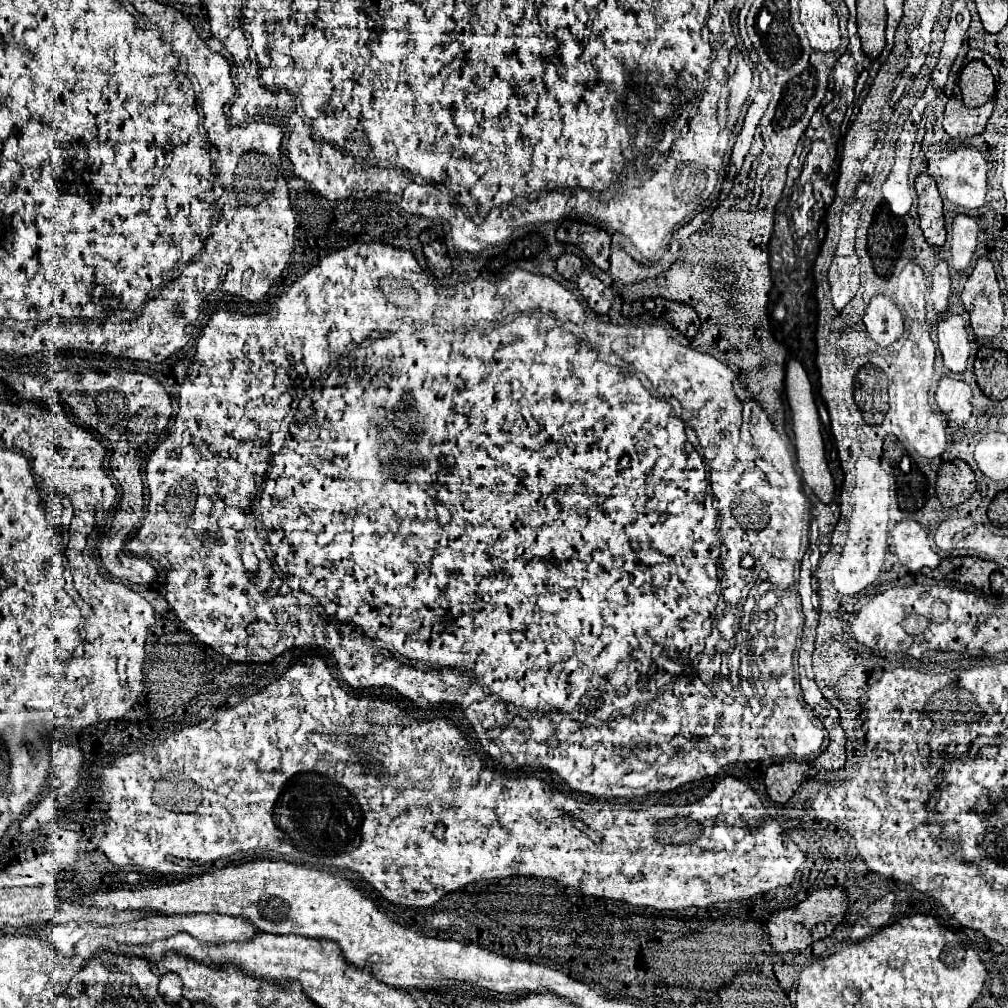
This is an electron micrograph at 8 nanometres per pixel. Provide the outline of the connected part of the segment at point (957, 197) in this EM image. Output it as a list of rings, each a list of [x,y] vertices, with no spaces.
[[[975,147],[949,151],[939,163],[945,197],[965,209],[979,209],[987,193],[987,163]]]

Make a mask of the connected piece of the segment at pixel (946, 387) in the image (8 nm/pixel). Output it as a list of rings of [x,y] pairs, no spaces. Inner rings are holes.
[[[943,377],[939,381],[935,401],[939,409],[959,425],[971,415],[971,387],[965,381]]]

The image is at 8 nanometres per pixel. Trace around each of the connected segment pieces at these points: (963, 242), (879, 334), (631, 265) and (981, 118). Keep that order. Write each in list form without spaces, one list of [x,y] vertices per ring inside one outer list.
[[[957,215],[951,231],[951,265],[957,271],[969,267],[977,247],[977,223],[969,215]]]
[[[873,295],[869,301],[865,315],[863,315],[865,329],[869,337],[879,343],[881,347],[891,345],[903,333],[903,317],[901,311],[891,297],[887,295]]]
[[[613,251],[611,253],[611,267],[609,273],[615,281],[621,283],[639,283],[639,279],[647,279],[651,273],[651,267],[637,263],[631,255],[625,251]]]
[[[953,95],[945,107],[943,129],[953,139],[973,137],[985,129],[985,123],[991,117],[991,113],[993,113],[993,101],[989,101],[981,107],[969,109],[969,107],[965,107],[961,95]]]

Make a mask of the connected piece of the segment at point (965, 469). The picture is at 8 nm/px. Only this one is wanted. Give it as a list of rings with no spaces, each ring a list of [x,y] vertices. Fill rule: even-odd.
[[[953,459],[945,461],[939,467],[935,491],[943,507],[955,507],[969,501],[971,495],[975,493],[975,487],[977,487],[975,475],[965,461]]]

